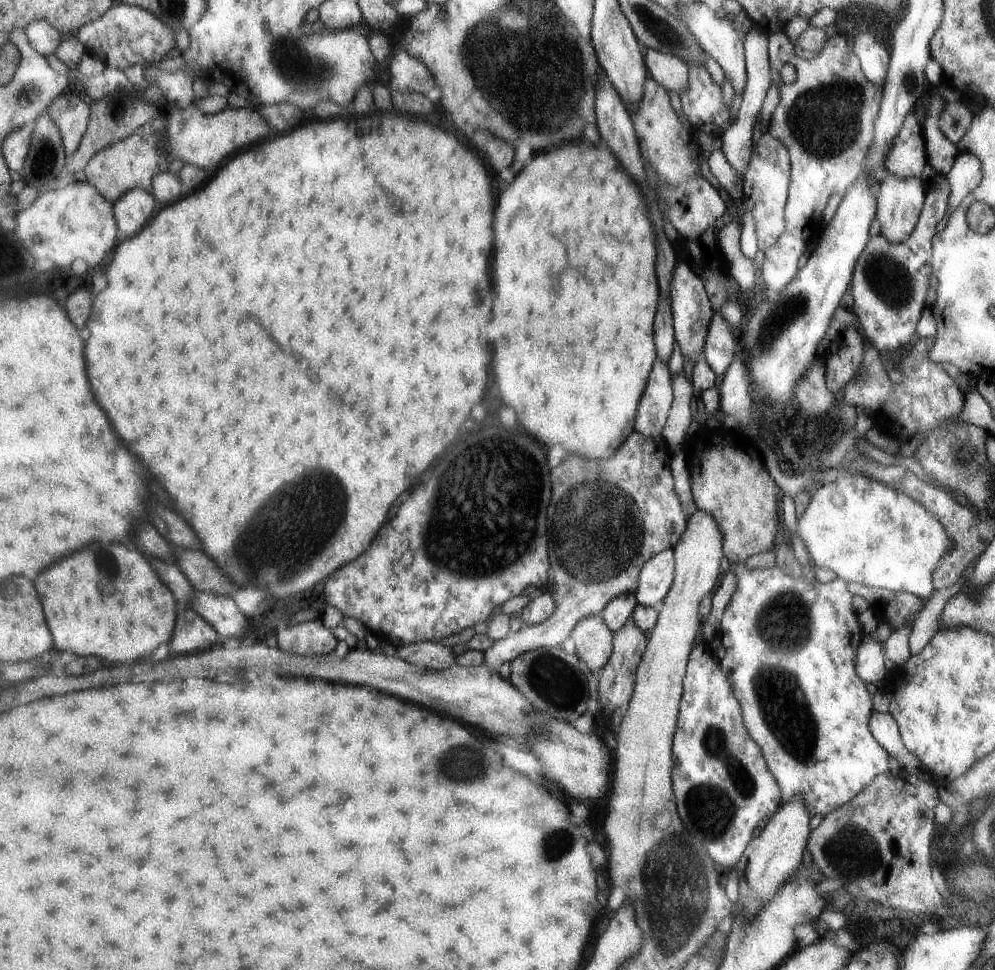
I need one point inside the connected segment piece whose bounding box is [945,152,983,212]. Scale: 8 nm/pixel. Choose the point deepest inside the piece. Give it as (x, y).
(965, 174)

